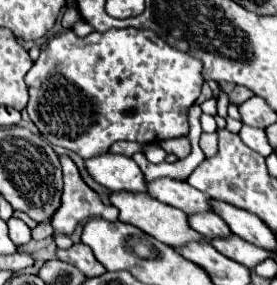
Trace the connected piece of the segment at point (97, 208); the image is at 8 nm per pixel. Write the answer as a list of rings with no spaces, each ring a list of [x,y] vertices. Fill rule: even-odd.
[[[60,156],[60,162],[64,170],[64,192],[62,192],[62,206],[52,218],[52,228],[60,234],[72,234],[78,222],[96,216],[116,222],[118,210],[110,204],[102,204],[98,194],[82,182],[76,164],[68,156]]]

